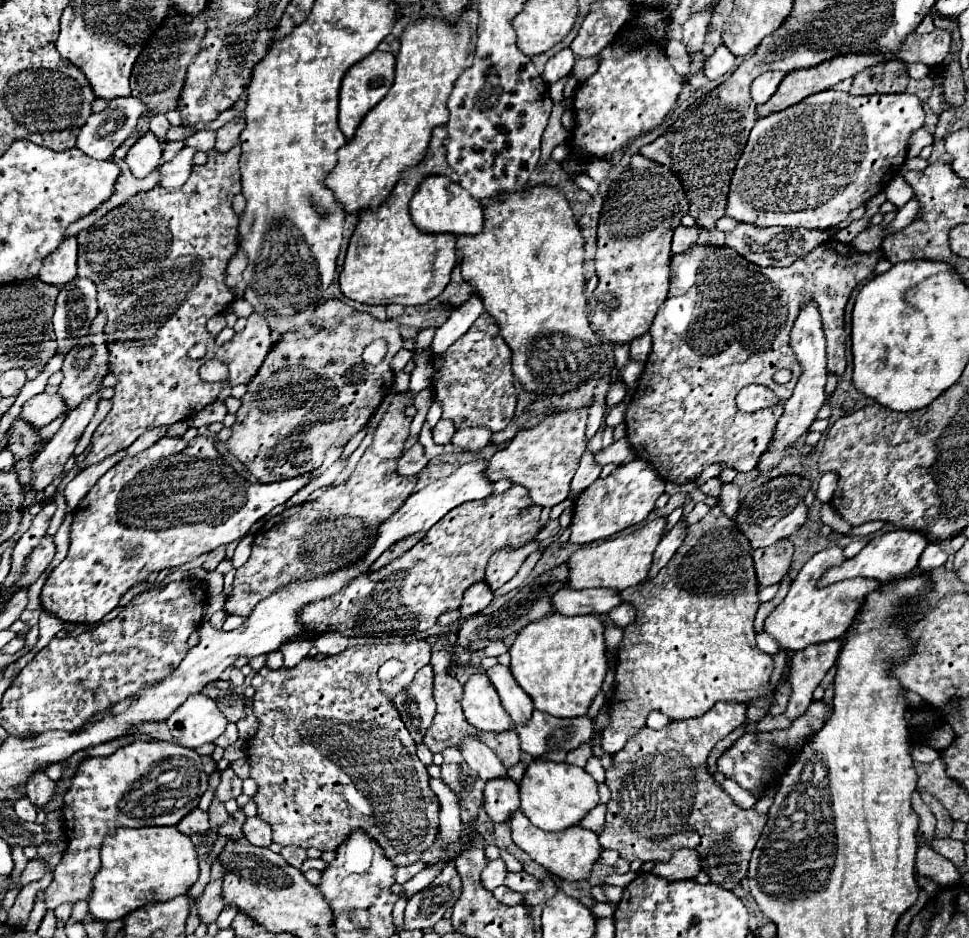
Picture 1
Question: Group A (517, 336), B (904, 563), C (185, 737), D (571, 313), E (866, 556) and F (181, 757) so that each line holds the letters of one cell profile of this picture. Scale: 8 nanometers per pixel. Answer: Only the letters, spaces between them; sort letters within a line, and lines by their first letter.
A D
B E
C
F

